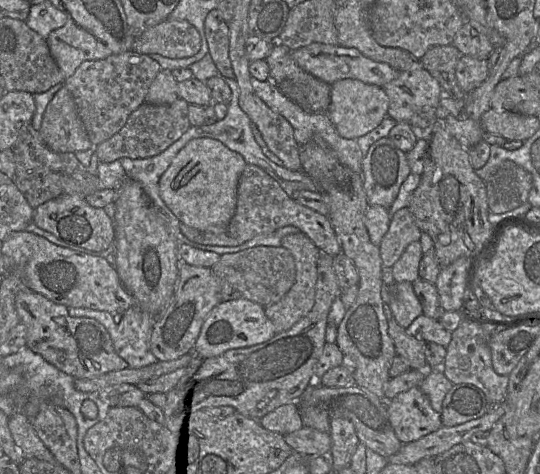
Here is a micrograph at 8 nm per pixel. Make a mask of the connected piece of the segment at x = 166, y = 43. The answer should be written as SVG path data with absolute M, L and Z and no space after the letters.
M165 19L135 37L132 51L168 58L184 58L196 54L201 47L198 30L186 20Z

